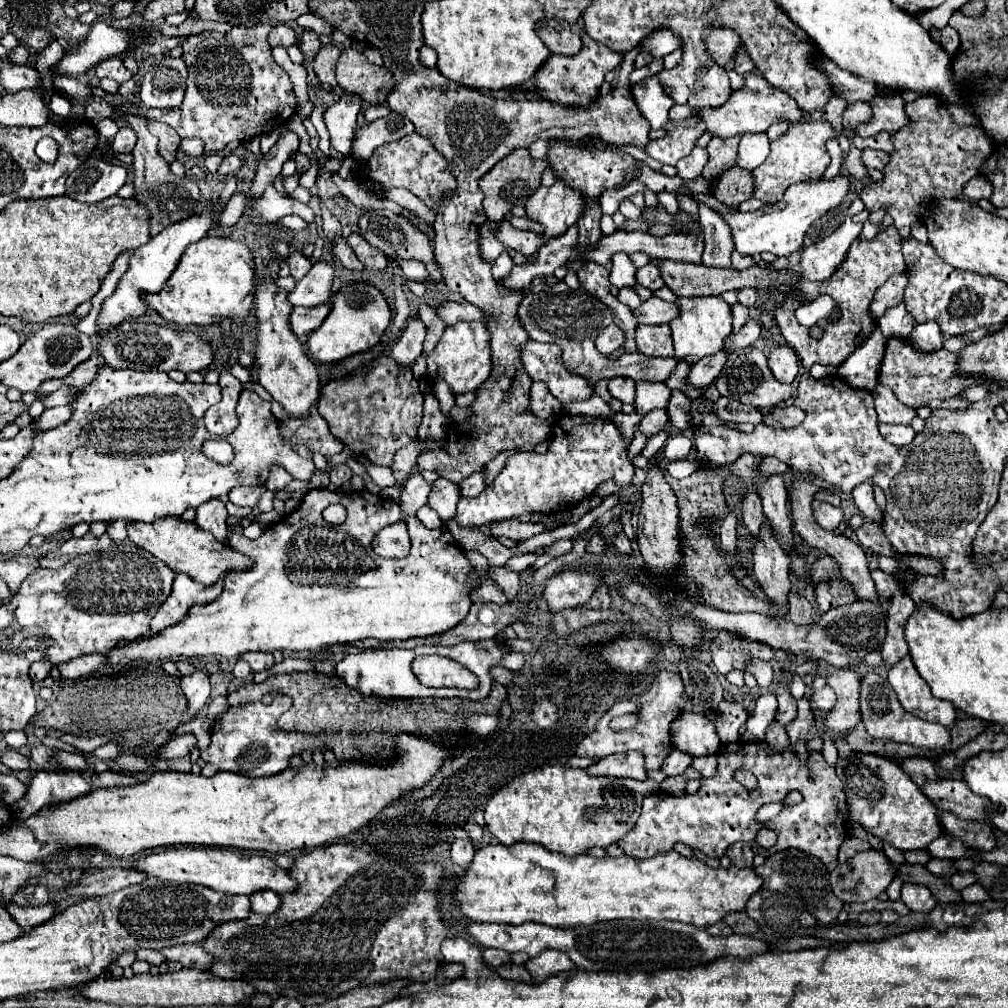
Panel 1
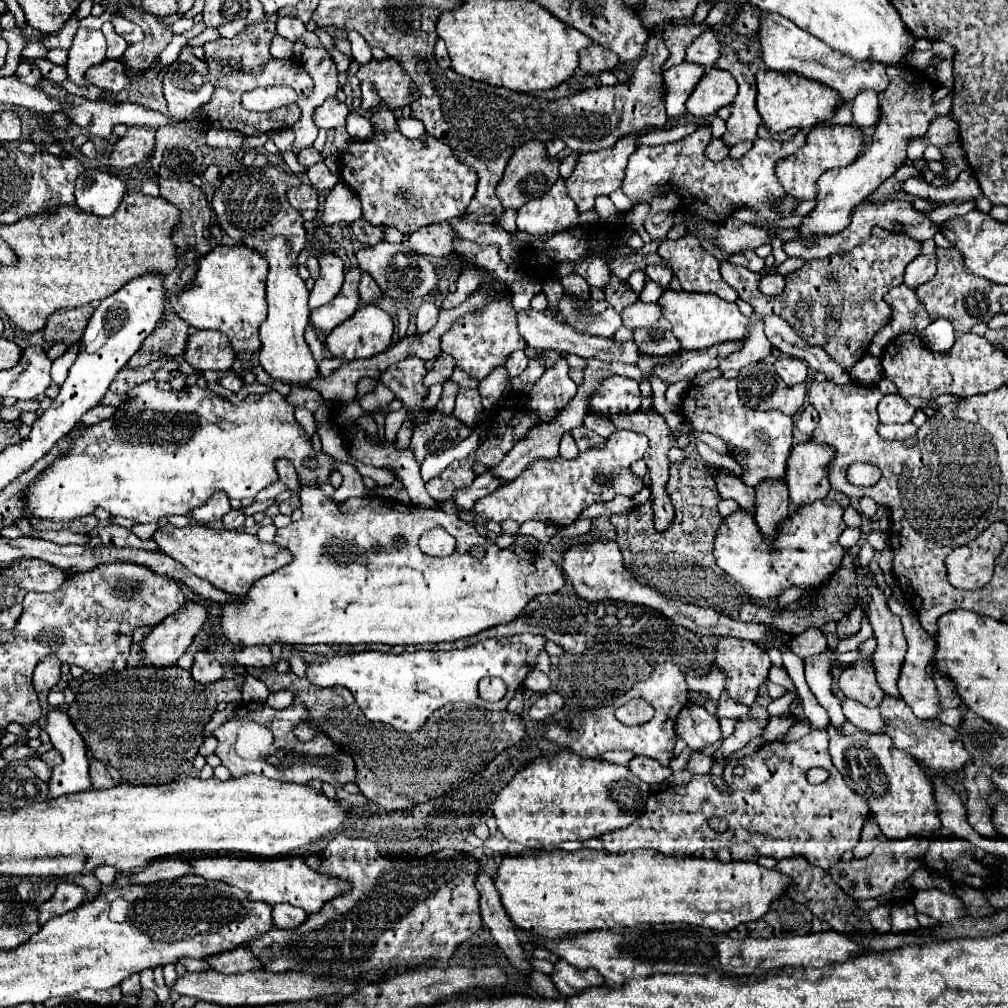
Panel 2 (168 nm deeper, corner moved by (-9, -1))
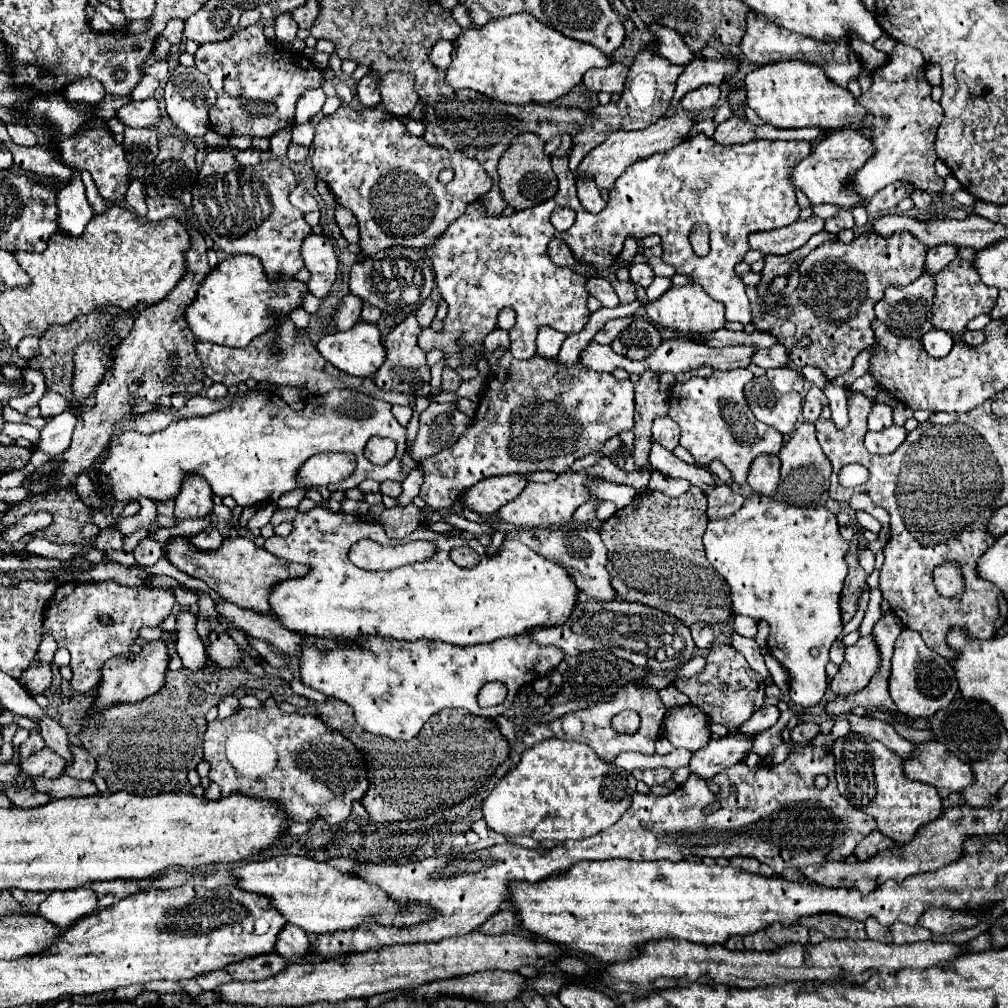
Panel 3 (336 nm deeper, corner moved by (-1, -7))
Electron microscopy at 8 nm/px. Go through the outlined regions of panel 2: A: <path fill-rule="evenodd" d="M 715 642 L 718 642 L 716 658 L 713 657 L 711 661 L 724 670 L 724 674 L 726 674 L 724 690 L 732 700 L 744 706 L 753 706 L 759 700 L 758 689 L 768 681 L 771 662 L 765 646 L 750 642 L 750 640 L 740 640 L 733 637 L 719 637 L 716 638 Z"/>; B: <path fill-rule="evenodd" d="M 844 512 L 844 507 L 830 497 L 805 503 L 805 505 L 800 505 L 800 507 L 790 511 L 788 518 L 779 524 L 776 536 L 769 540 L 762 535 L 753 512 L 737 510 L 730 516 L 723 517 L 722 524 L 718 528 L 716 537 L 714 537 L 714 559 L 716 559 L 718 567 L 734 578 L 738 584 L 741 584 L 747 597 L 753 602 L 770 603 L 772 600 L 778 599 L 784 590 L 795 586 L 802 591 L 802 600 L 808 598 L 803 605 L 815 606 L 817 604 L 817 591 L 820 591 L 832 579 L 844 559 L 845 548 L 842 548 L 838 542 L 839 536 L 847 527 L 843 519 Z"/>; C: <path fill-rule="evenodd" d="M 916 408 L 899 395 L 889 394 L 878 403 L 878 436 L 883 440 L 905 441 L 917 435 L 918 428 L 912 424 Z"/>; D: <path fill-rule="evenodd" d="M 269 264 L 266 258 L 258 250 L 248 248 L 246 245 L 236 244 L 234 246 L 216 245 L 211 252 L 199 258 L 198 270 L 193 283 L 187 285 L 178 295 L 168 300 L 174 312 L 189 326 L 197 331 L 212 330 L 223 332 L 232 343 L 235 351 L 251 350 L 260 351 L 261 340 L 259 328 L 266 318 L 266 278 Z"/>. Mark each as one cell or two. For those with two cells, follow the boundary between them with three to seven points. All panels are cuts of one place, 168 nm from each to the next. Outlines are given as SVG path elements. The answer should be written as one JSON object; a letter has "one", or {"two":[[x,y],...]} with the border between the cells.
{"A":"one","B":"one","C":{"two":[[910,422],[894,423],[879,423]]},"D":"one"}

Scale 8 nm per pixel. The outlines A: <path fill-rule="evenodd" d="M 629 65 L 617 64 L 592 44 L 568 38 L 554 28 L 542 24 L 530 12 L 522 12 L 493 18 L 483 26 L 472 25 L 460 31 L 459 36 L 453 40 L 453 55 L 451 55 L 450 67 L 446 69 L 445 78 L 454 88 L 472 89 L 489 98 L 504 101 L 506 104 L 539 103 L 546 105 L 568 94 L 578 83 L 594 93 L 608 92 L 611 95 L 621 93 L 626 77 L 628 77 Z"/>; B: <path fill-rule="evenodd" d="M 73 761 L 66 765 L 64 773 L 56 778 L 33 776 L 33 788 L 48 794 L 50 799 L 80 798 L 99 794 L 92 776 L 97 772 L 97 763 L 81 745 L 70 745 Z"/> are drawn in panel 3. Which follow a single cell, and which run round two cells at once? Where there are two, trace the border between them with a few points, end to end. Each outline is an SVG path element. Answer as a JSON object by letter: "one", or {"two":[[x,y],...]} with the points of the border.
{"A":{"two":[[612,62],[605,66],[590,67],[581,76],[581,82]]},"B":{"two":[[64,773],[66,772],[74,778],[91,781]]}}

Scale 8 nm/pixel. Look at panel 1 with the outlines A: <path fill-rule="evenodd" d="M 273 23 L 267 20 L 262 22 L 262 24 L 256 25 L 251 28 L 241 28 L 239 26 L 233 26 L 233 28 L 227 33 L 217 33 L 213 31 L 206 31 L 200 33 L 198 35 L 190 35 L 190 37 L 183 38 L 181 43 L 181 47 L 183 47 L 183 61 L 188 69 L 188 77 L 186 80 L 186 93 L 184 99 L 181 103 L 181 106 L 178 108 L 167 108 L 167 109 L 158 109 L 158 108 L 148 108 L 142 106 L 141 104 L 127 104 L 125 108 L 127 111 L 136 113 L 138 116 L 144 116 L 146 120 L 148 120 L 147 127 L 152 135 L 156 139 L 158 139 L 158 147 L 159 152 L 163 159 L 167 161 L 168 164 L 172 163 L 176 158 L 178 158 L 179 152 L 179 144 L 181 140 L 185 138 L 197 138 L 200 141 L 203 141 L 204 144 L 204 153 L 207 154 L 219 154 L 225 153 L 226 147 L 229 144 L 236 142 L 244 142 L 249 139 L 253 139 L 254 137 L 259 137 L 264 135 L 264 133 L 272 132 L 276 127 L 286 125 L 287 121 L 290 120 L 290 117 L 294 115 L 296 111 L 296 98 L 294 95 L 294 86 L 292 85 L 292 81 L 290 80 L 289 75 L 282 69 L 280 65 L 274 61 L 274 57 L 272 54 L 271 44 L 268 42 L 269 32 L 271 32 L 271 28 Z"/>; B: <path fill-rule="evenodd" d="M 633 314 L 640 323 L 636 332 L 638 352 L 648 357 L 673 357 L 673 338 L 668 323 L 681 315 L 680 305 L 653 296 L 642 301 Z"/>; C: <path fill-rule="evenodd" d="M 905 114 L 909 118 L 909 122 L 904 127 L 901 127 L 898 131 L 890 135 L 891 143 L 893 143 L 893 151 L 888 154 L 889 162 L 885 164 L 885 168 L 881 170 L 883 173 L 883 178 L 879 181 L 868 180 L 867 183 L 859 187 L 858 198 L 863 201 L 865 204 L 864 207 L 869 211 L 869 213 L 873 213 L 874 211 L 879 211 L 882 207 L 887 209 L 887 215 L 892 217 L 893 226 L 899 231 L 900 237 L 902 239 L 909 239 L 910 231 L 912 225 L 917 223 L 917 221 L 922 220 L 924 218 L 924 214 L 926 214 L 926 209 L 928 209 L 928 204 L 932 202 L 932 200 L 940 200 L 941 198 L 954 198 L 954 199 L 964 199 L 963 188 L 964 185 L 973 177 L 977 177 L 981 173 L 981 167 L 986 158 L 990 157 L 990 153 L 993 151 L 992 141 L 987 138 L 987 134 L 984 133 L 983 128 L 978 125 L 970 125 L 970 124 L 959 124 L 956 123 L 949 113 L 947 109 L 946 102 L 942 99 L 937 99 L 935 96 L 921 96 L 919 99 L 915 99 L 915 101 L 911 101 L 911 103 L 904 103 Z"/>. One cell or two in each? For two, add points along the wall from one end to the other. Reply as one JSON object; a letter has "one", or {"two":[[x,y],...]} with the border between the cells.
{"A":{"two":[[148,120],[154,119],[165,122],[182,139]]},"B":{"two":[[667,323],[653,324],[640,324]]},"C":"one"}

